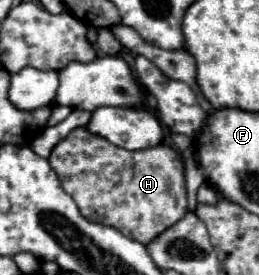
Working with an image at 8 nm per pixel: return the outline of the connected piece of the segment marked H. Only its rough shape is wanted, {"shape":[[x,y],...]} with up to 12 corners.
{"shape":[[86,127],[48,157],[80,213],[148,245],[188,213],[166,143]]}

